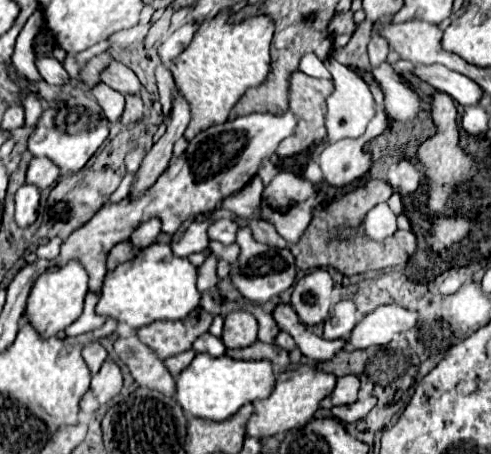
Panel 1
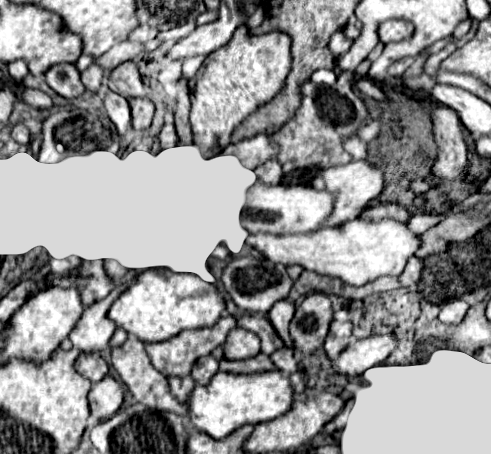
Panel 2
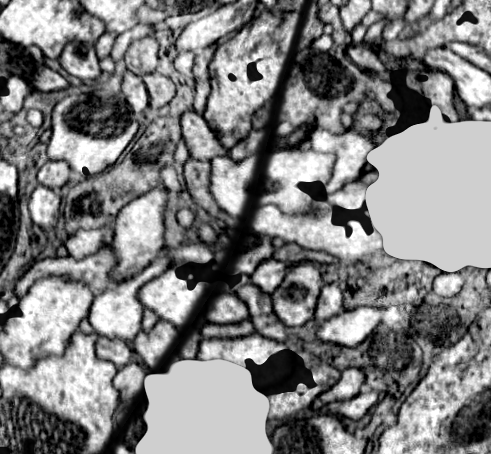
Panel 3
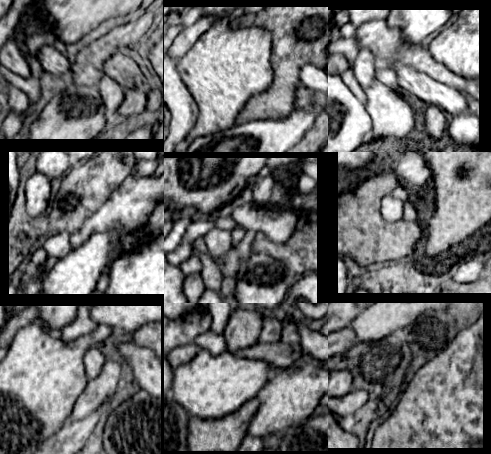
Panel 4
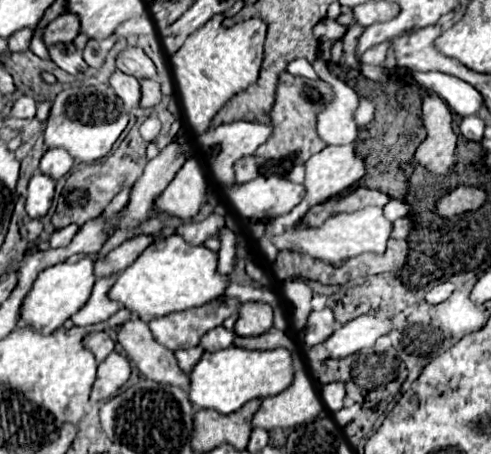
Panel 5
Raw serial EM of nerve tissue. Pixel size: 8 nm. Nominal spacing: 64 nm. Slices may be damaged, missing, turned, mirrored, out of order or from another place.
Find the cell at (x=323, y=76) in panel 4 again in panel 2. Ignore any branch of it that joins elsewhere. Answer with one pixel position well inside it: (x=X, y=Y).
(x=324, y=77)

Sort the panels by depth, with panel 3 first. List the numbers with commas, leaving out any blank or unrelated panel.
3, 2, 5, 1, 4

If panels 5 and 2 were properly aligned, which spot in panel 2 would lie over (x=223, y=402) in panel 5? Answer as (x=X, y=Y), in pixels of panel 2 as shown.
(x=218, y=428)

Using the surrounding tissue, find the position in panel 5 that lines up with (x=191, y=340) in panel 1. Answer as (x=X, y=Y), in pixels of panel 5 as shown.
(x=204, y=332)

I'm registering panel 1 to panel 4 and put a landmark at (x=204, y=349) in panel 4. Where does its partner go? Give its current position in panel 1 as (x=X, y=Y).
(x=204, y=352)

